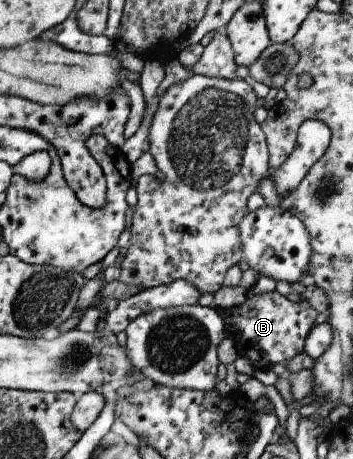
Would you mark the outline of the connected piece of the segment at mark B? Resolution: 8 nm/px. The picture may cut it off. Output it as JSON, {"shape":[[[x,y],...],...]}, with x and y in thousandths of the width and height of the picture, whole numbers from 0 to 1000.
{"shape":[[[779,632],[762,641],[705,636],[686,662],[637,671],[620,680],[632,706],[657,721],[657,728],[643,734],[660,745],[677,776],[711,782],[722,806],[759,806],[768,795],[822,784],[836,771],[856,767],[864,732],[875,728],[875,719],[887,715],[892,693],[898,693],[898,680],[887,671],[875,671],[870,656],[827,658]]]}

